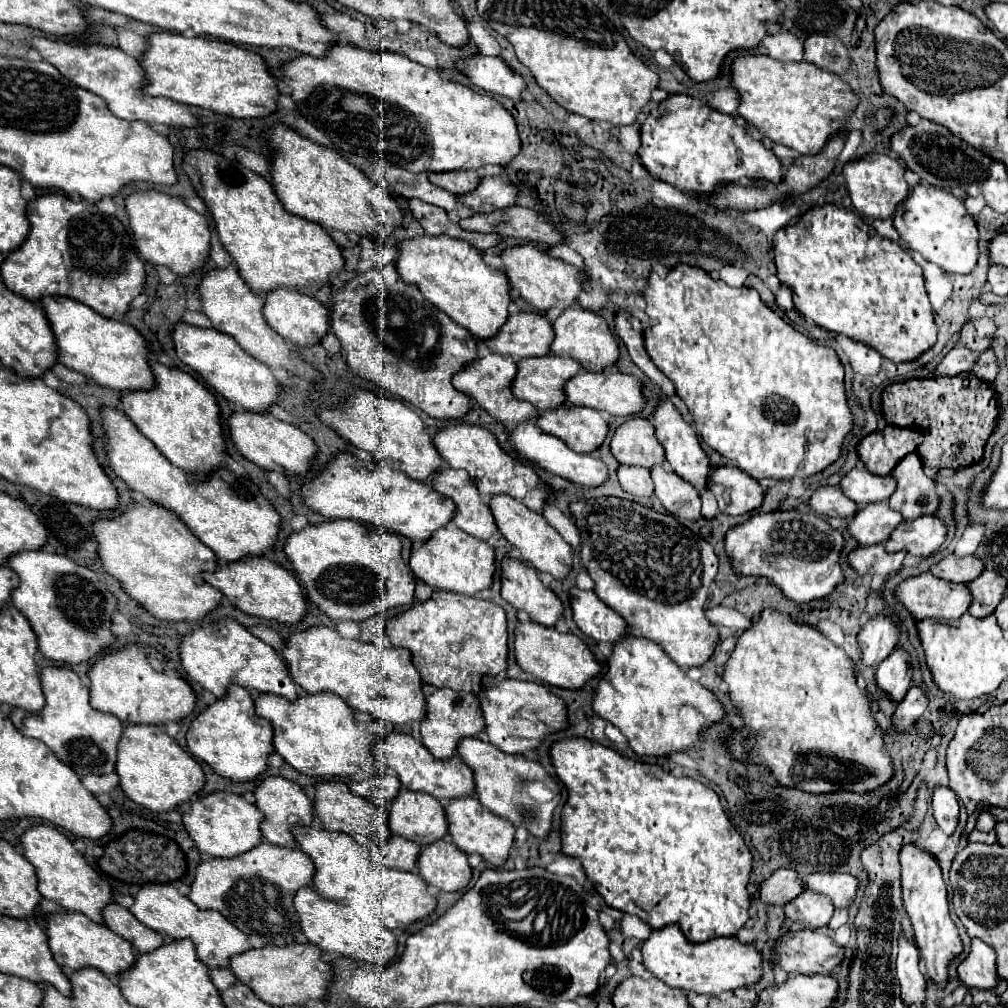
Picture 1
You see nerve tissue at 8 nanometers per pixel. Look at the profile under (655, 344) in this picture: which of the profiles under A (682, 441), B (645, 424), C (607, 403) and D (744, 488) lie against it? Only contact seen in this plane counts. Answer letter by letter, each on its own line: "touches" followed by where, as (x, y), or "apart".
A: touches (694, 429)
B: apart
C: apart
D: touches (743, 471)

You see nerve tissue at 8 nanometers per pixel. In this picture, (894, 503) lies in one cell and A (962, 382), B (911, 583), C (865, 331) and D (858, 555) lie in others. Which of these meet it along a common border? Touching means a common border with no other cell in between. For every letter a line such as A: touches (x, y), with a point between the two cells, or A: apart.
A: touches (921, 461)
B: apart
C: apart
D: apart

